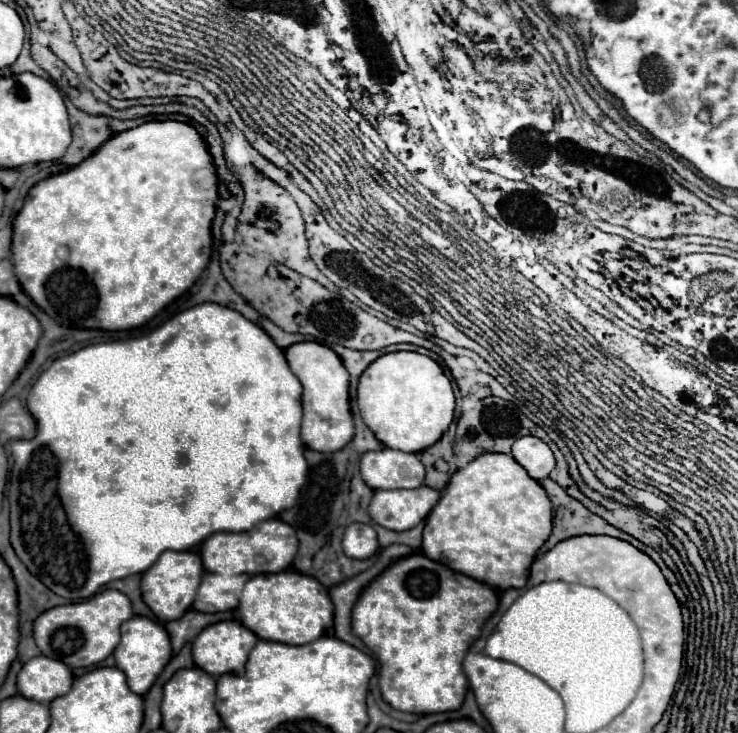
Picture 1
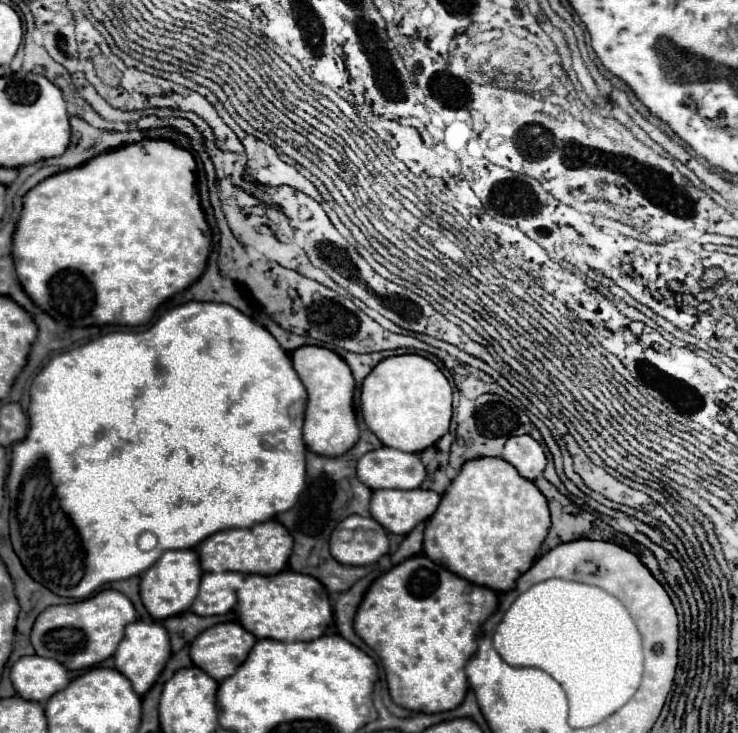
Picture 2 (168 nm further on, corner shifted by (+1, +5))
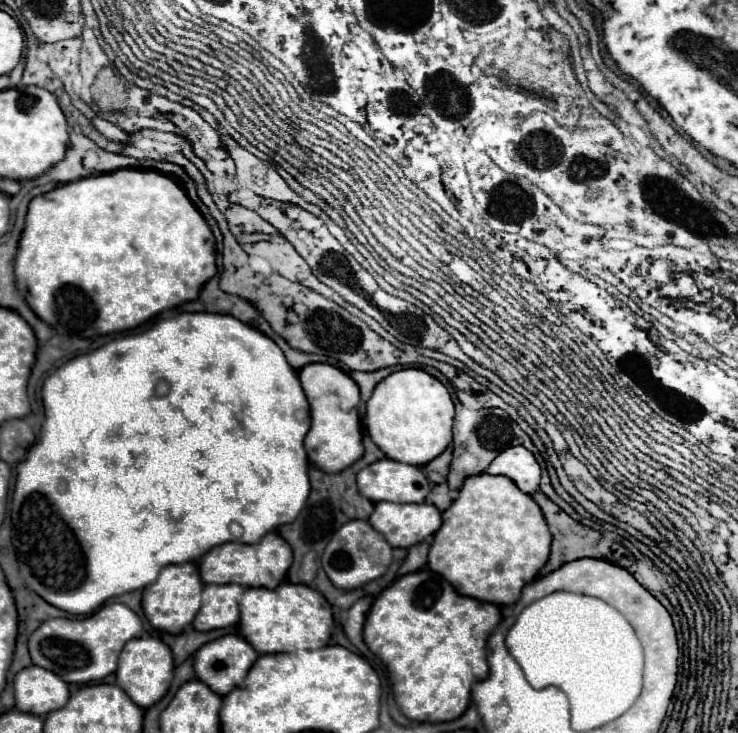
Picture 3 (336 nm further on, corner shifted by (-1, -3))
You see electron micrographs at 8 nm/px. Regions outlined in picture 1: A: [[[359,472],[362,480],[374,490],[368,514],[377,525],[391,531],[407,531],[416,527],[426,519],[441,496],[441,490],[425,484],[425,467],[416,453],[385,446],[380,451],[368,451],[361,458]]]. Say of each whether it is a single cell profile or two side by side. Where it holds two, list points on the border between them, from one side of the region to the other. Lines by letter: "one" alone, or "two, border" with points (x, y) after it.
A: two, border (424, 484), (414, 488), (379, 488), (374, 490)

